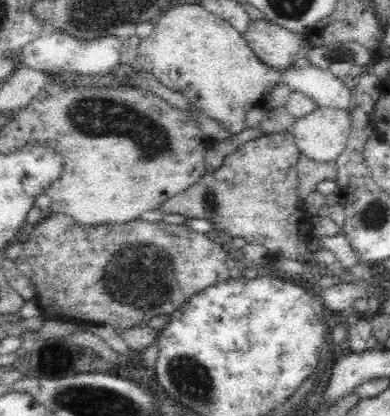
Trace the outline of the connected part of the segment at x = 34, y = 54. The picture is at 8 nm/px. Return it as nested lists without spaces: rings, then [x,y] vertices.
[[[45,31],[39,38],[24,47],[18,58],[21,65],[45,72],[47,76],[54,76],[56,73],[105,75],[113,73],[120,66],[120,54],[125,39],[124,36],[106,36],[92,38],[92,40],[79,40],[62,32]]]

